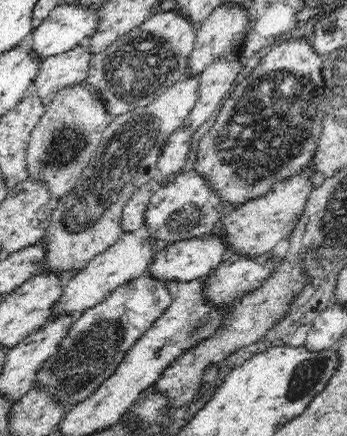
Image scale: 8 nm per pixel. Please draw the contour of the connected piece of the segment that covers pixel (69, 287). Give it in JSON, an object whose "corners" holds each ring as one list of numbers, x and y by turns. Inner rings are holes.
{"corners":[[123,231,121,237,112,246,92,258,82,270,64,283,64,294,54,304,52,316,64,313,79,315,103,301,116,288,146,274,148,266,154,262,154,244,151,239,144,231]]}

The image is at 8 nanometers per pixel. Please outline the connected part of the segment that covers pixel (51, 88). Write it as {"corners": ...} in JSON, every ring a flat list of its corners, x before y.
{"corners":[[85,42,68,52,47,56,42,59,40,74,26,94,40,95,47,105,58,90,86,81,92,56,90,45]]}

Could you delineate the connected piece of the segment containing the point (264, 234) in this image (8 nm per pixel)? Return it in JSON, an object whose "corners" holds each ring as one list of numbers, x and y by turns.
{"corners":[[308,166,297,175,276,183,266,194,229,209,217,232,226,237,230,253,248,253,250,256,258,257,265,252,270,253,278,242,288,239,308,204,314,178,316,171]]}

